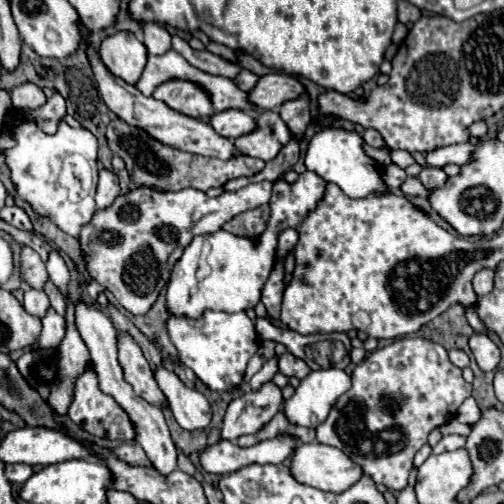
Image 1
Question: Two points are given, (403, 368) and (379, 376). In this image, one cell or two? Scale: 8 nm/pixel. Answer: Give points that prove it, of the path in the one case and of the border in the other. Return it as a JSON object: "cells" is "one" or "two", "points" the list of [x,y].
{"cells":"one","points":[[391,371]]}

